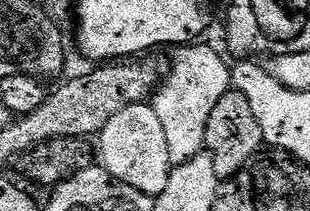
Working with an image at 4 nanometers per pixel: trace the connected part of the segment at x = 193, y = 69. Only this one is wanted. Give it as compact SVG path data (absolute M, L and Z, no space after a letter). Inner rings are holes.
M196 43L182 45L174 55L170 76L161 80L152 96L152 106L160 125L164 125L164 137L168 137L168 157L171 164L187 163L203 152L206 144L208 119L216 102L230 89L228 65L212 47Z

